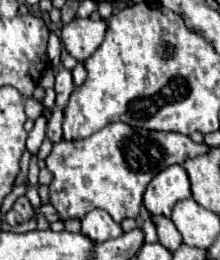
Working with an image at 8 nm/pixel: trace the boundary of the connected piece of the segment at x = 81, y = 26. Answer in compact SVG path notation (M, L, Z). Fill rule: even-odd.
M74 19L62 27L60 39L64 49L78 61L86 61L104 41L106 21L92 19Z

